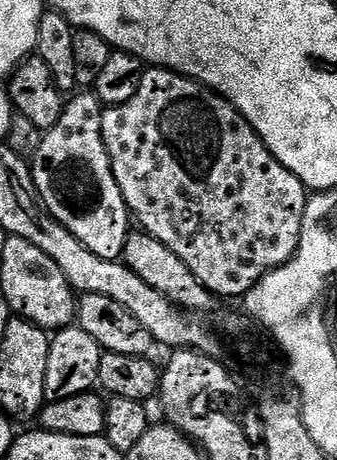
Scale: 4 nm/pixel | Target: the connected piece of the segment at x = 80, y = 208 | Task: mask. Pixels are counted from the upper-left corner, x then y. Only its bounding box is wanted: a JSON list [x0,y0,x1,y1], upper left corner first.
[30,92,130,260]

